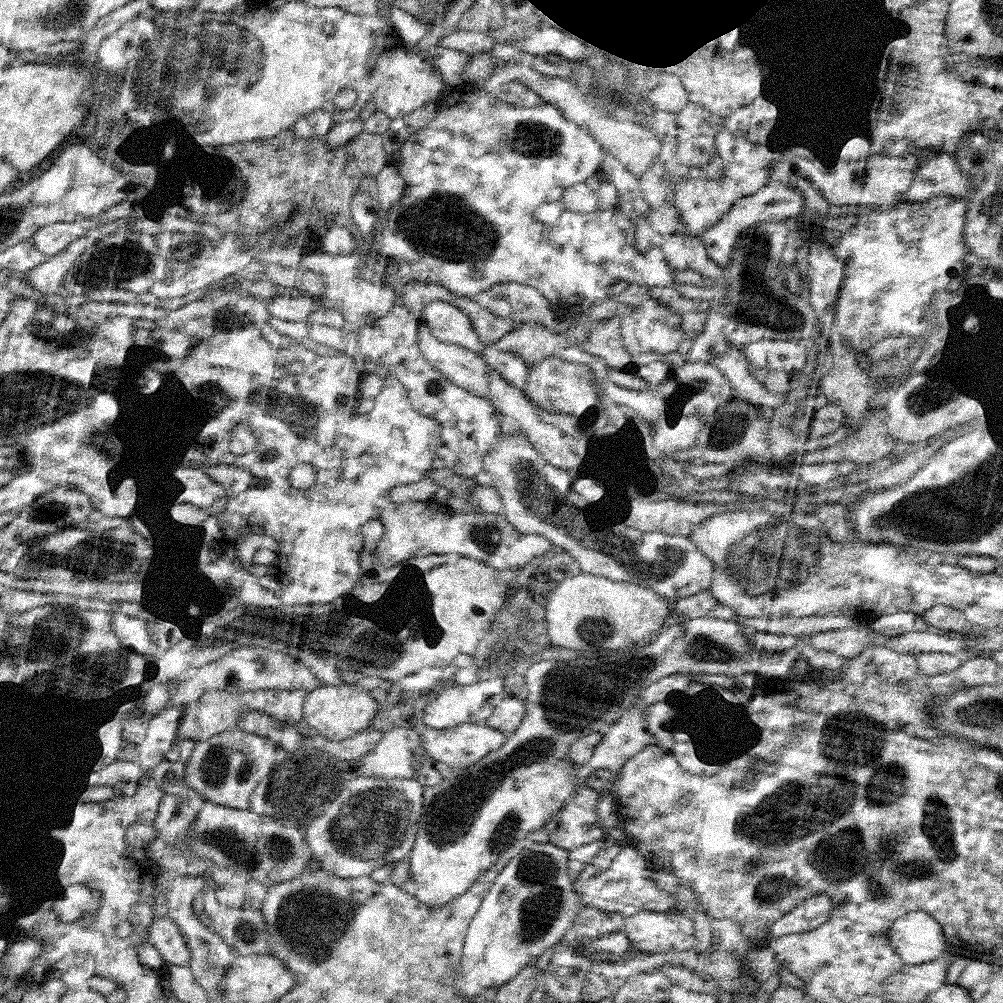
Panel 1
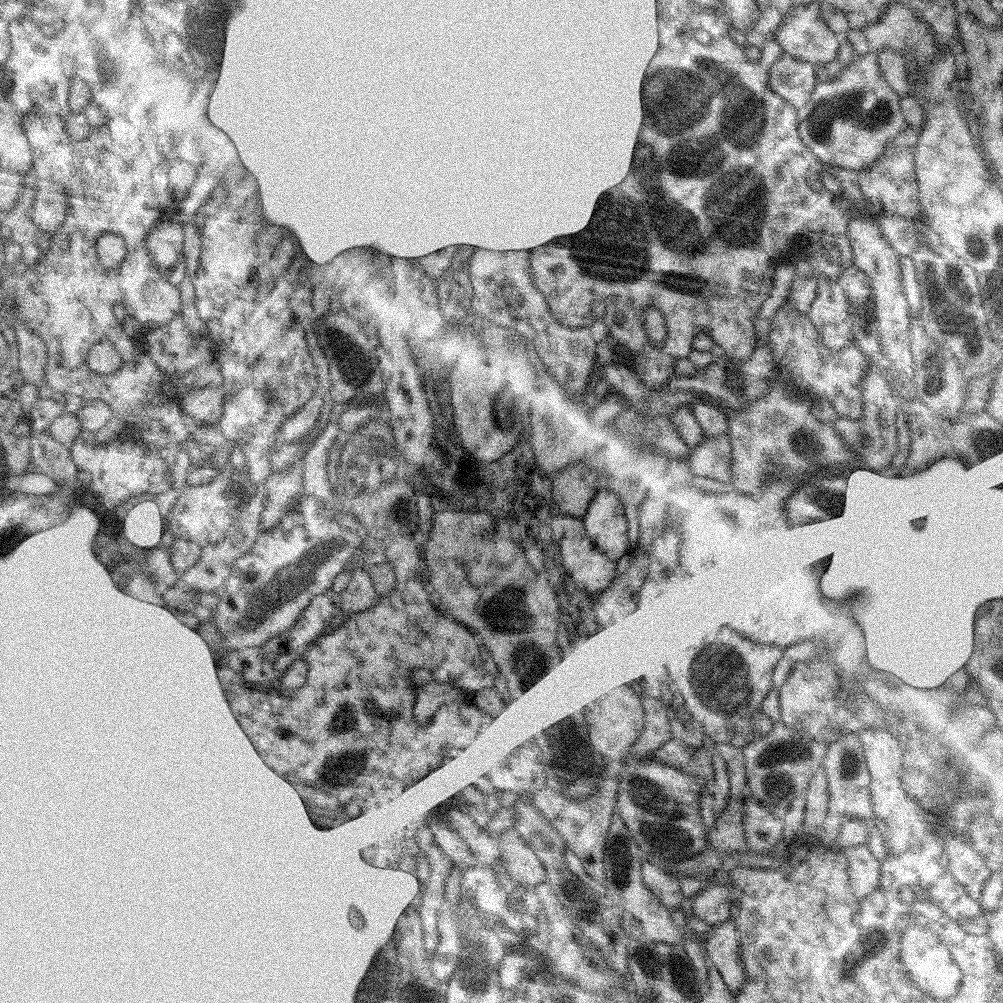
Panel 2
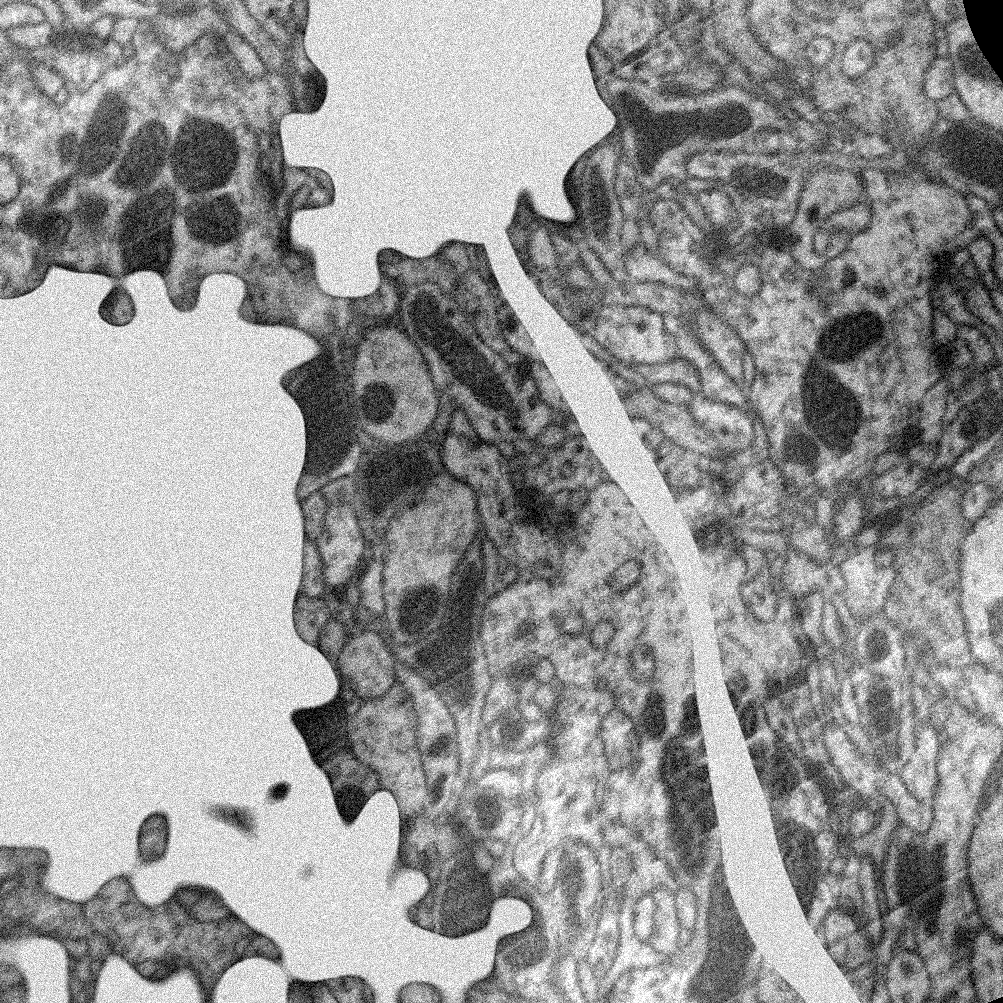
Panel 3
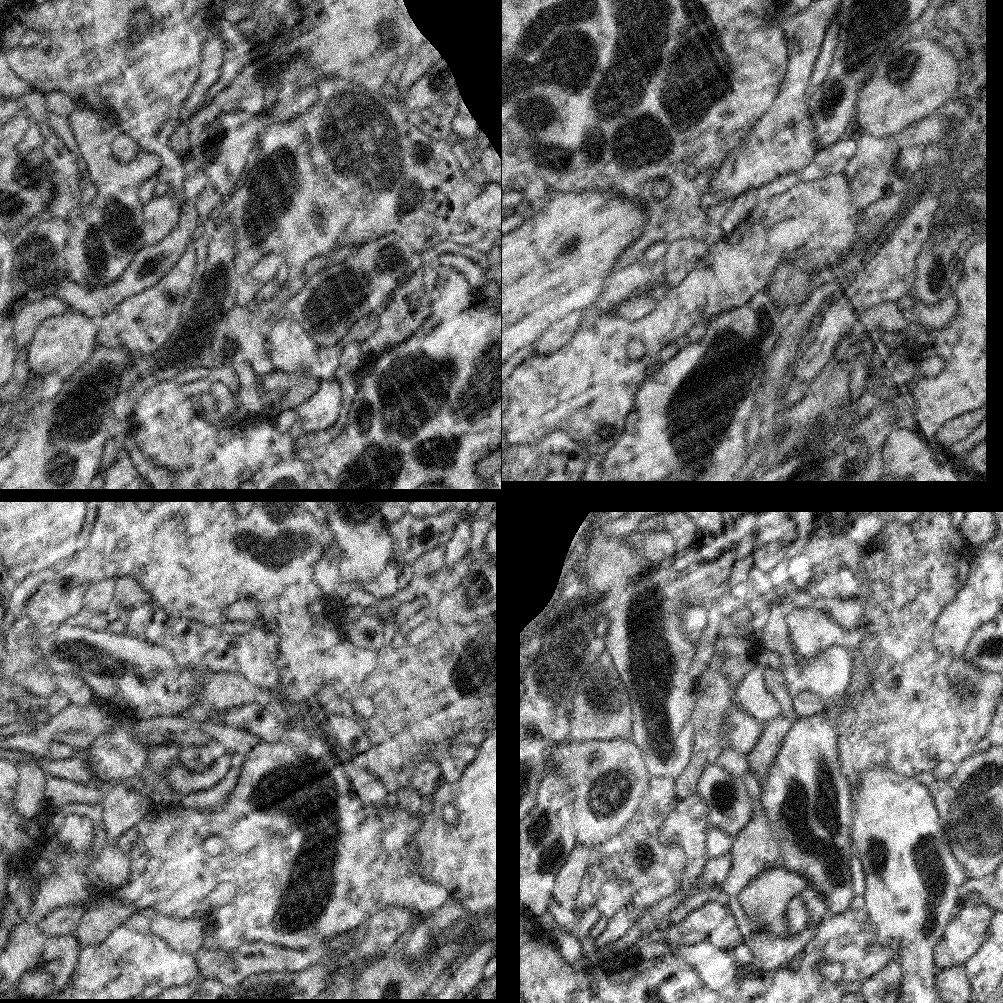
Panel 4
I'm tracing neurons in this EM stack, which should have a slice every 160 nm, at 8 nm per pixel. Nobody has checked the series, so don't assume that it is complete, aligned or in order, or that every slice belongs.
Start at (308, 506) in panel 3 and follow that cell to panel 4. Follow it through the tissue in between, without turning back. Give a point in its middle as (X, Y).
(952, 983)

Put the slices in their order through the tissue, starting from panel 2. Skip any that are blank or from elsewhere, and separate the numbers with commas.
2, 4, 1, 3

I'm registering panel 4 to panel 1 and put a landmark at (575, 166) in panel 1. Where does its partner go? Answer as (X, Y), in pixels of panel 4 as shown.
(238, 917)

